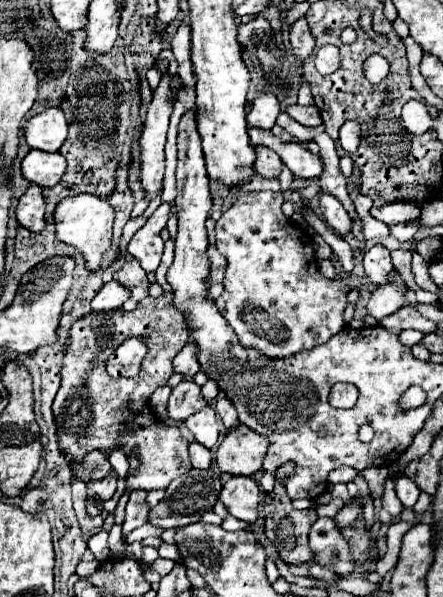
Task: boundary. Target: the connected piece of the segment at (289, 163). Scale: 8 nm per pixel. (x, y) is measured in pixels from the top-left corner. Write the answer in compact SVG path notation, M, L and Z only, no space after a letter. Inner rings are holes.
M250 127L250 145L264 145L272 151L276 151L282 159L282 163L294 173L294 177L304 177L304 179L316 179L320 177L324 165L318 155L310 153L308 149L300 147L296 141L282 141L280 137L274 137L272 131Z

